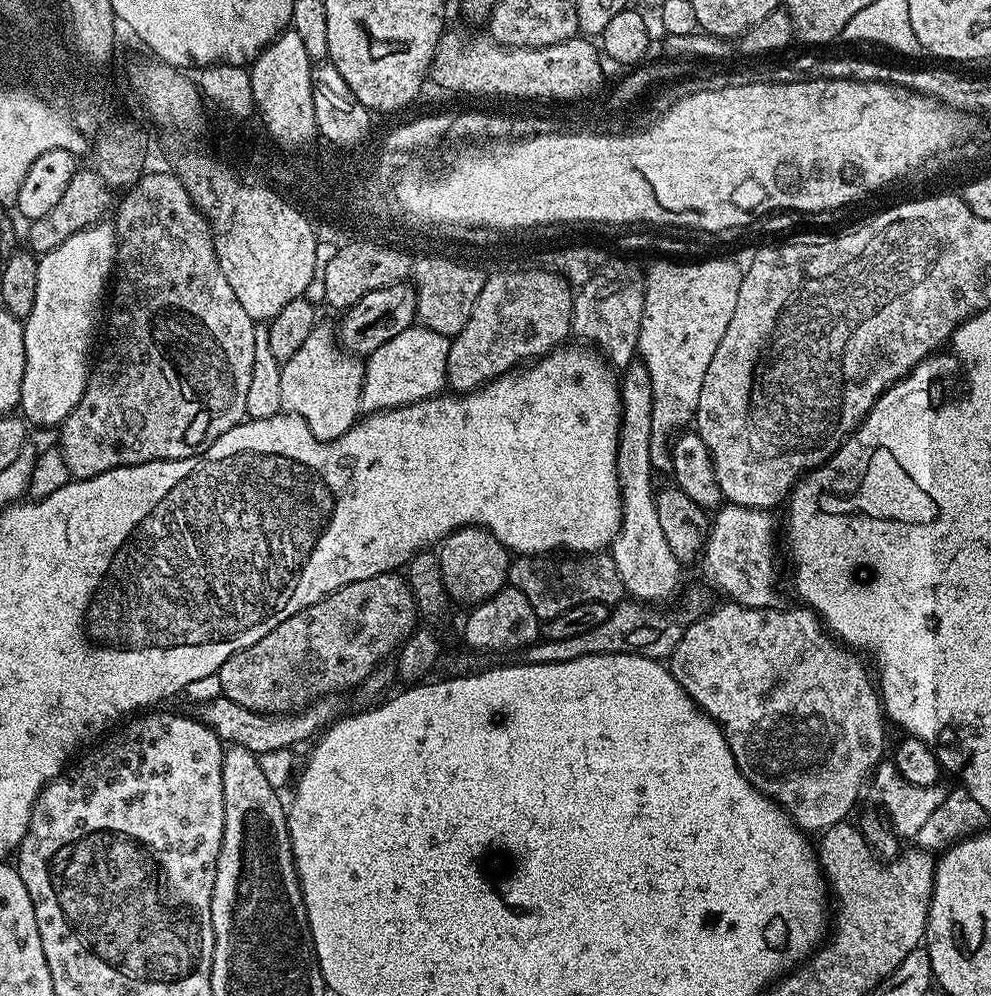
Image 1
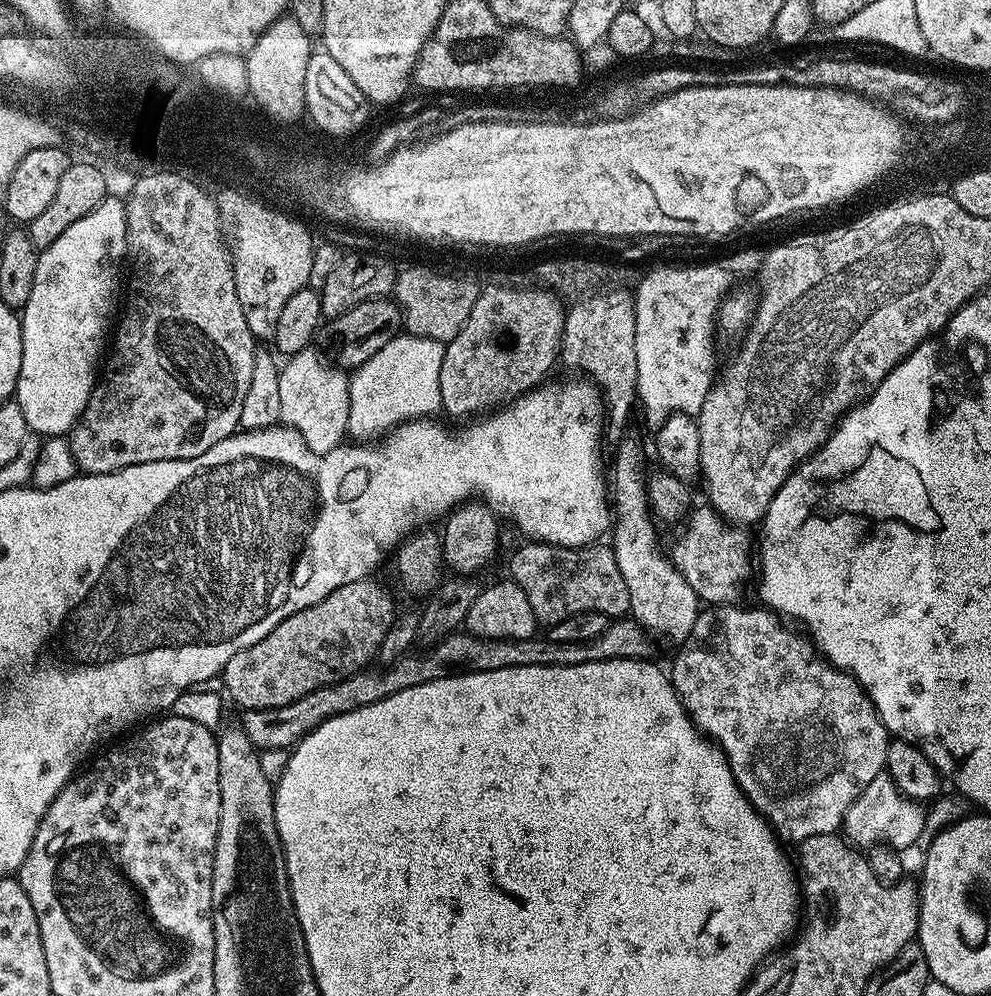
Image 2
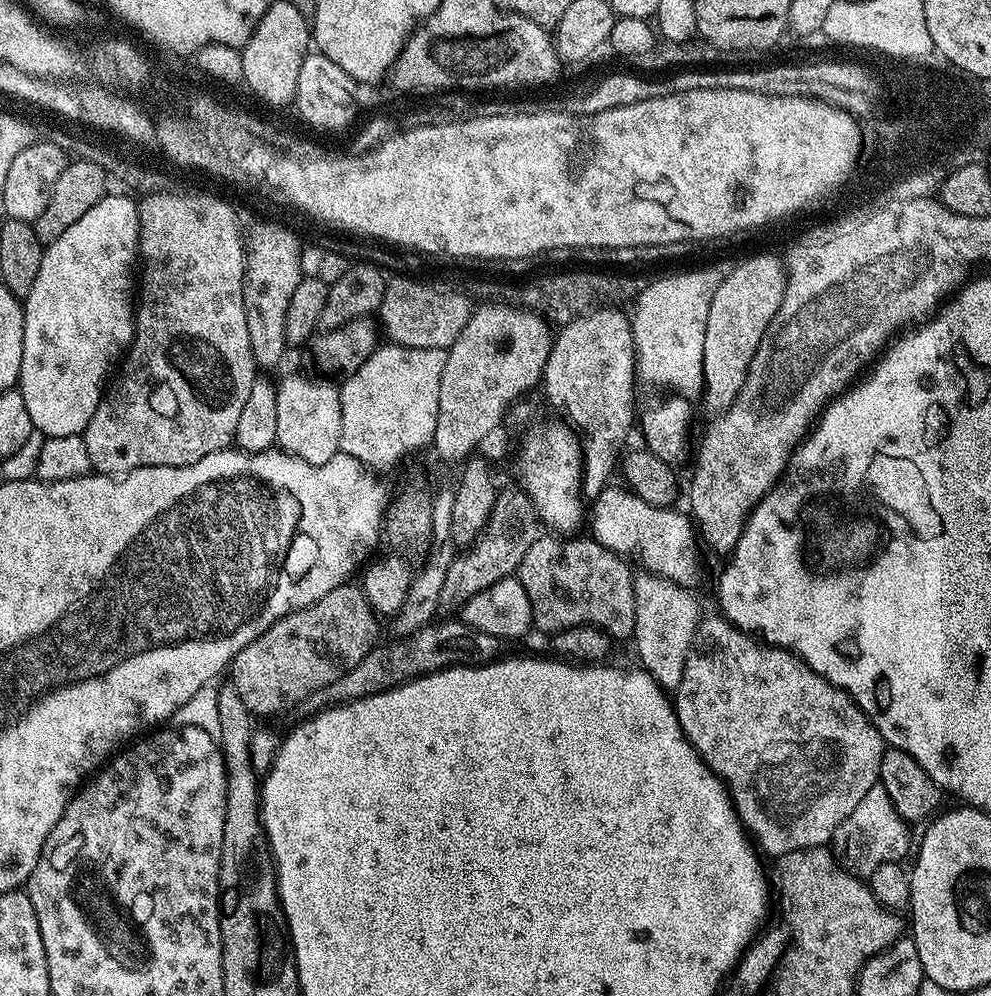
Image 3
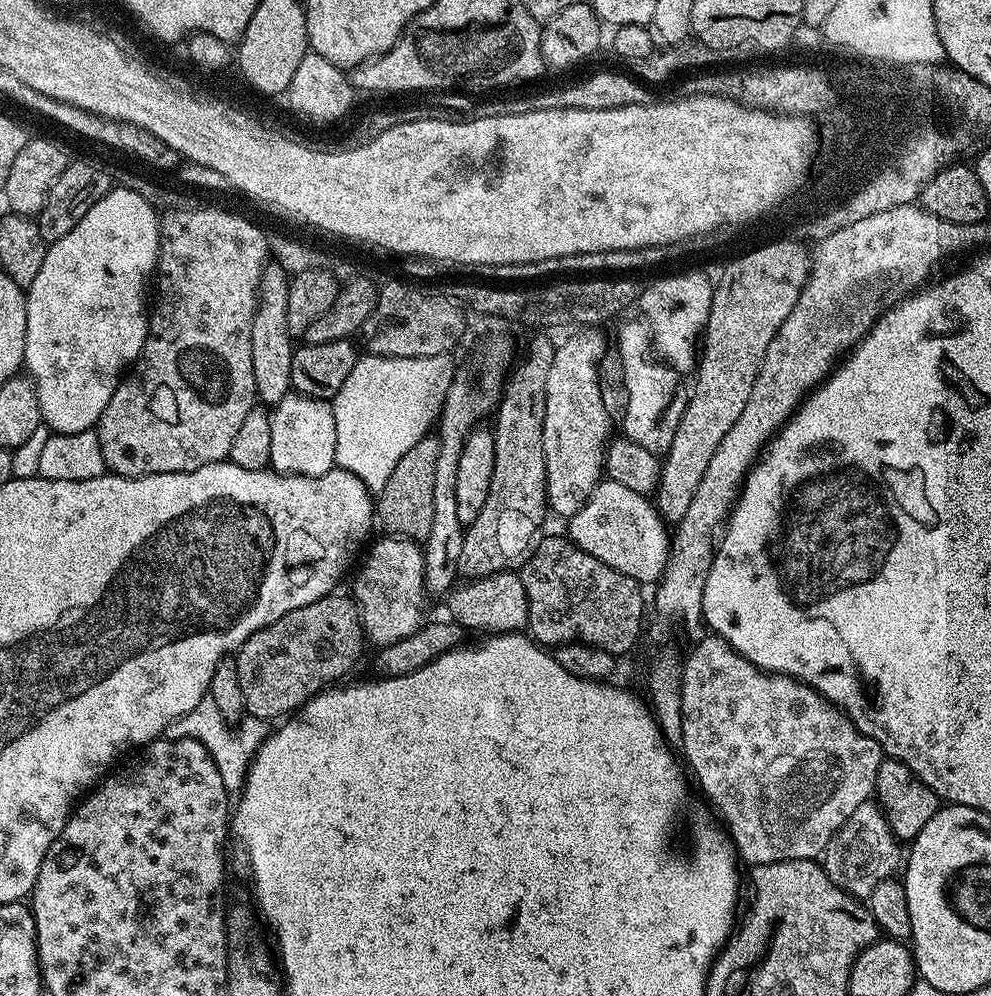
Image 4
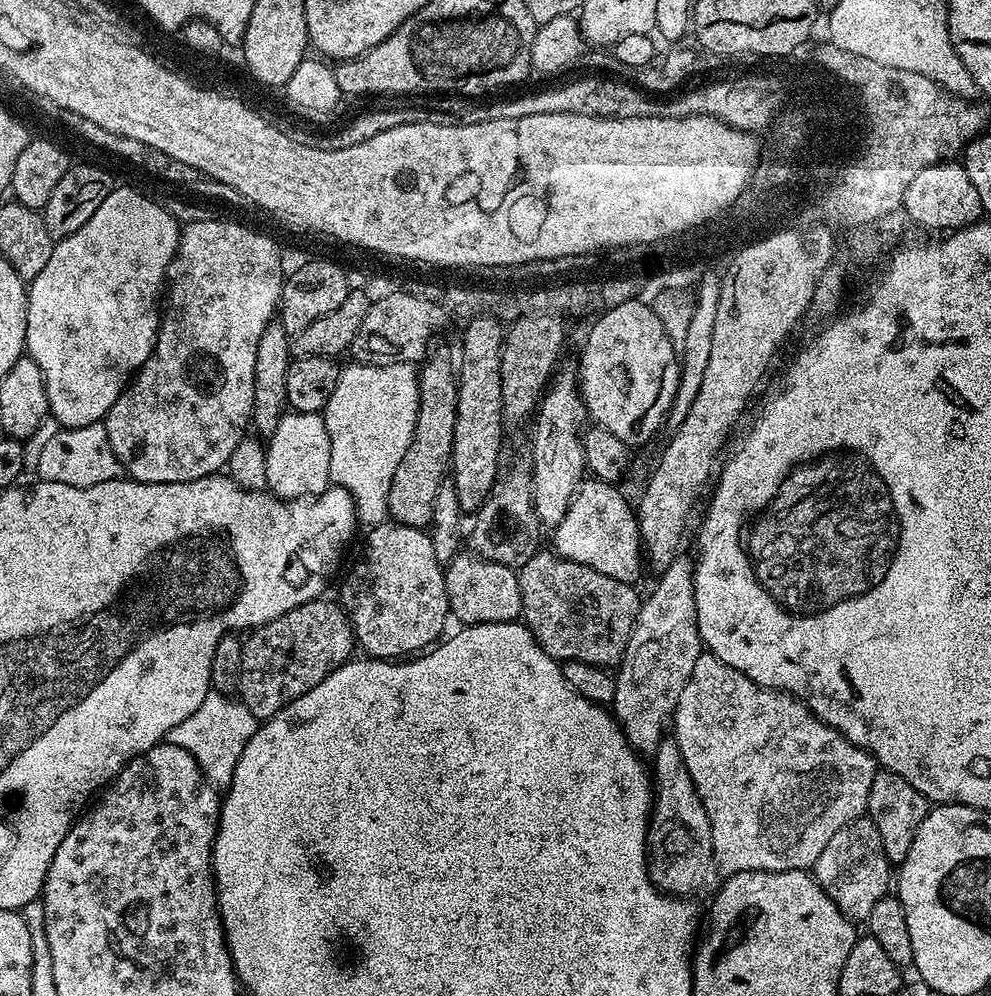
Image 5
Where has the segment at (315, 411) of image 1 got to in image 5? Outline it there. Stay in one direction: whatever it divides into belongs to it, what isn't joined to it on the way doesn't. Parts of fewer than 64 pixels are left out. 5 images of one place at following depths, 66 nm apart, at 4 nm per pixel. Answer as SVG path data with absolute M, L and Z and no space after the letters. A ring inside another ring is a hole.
M285 413L266 449L266 488L271 494L287 500L315 498L330 486L330 434L321 413Z

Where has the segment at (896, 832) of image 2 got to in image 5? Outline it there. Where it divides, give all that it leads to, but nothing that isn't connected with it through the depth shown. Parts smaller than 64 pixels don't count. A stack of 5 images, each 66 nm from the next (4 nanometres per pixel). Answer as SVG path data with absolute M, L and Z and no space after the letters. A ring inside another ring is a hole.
M867 818L842 826L842 830L838 830L838 834L826 842L826 850L818 854L818 862L812 865L810 871L820 884L820 889L835 902L841 914L853 922L867 921L874 905L883 896L889 895L888 879L894 876L882 850L882 838L874 822Z

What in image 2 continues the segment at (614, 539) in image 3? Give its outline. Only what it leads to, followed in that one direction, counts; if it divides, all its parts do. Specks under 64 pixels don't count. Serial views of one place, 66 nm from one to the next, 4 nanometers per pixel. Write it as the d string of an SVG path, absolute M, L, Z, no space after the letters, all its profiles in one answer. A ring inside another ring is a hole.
M703 507L687 517L684 533L672 544L670 559L705 605L732 606L739 601L736 599L747 586L748 579L751 576L753 579L754 540L744 533L747 531L743 527L729 526L711 507Z

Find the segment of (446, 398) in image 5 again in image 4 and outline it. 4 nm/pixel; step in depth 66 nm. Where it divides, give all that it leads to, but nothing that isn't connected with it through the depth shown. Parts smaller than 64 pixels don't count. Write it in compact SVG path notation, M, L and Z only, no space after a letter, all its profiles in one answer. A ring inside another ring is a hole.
M439 435L423 436L394 466L394 474L390 474L390 482L378 494L374 504L374 516L390 536L403 536L405 540L423 542L430 534L430 526L434 519L434 470L438 467L440 453Z

